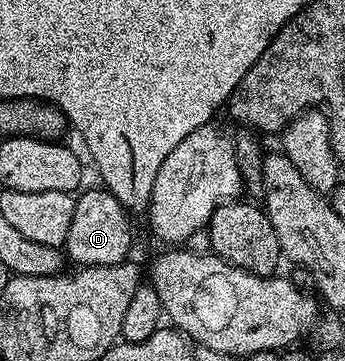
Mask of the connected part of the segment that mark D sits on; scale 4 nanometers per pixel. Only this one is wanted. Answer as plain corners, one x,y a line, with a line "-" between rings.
84,191
75,199
71,229
67,229
63,244
64,254
81,267
115,266
126,262
130,258
129,250
133,247
133,231
129,228
130,212
110,191

